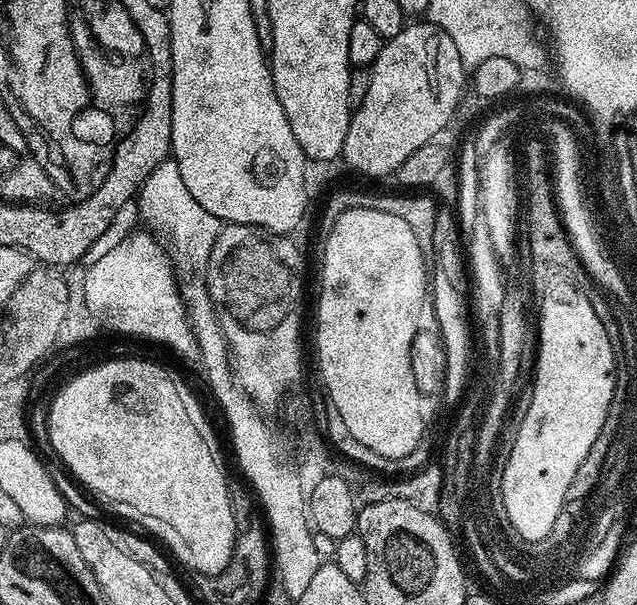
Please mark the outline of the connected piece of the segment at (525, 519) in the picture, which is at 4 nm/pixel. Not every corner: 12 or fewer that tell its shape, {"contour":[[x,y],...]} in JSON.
{"contour":[[568,279],[503,506],[541,540],[612,403],[614,340]]}

